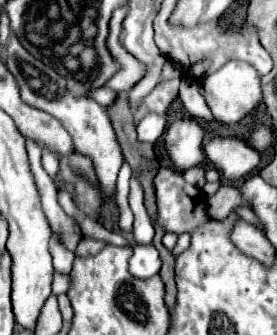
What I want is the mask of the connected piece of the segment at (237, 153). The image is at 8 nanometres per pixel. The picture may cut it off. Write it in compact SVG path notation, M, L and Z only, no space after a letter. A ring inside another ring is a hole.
M215 136L205 146L205 158L227 180L243 180L259 164L259 152L233 136Z

